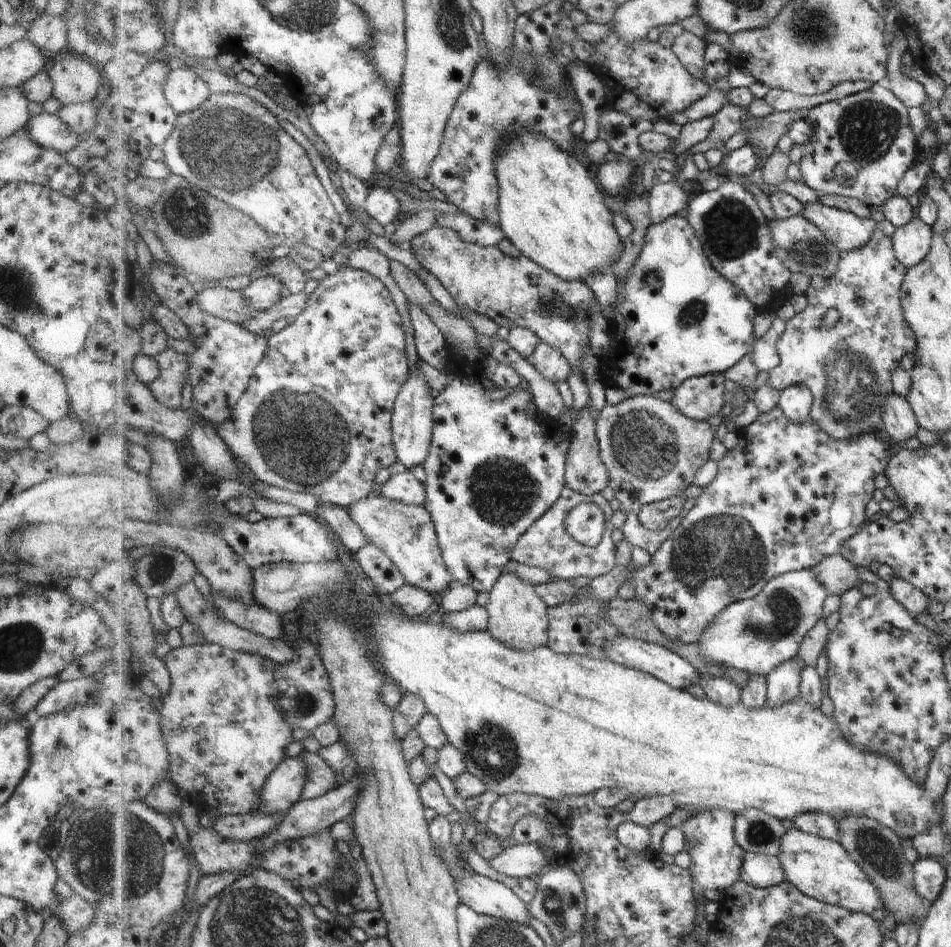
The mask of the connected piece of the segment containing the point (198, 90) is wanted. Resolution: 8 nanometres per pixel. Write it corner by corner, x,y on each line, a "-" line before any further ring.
187,65
170,72
164,89
178,115
201,108
212,95
210,84

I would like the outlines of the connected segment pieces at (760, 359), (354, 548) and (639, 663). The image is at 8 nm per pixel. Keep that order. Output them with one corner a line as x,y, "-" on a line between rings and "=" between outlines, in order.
776,316
771,330
754,344
752,357
760,371
769,372
780,363
777,343
785,334
786,322
783,318
=
322,502
322,511
317,514
329,527
336,530
343,545
352,552
356,553
369,544
361,527
351,518
348,510
344,507
=
619,635
615,639
610,639
608,641
606,651
608,652
609,659
616,663
650,674
670,684
673,688
689,690
690,687
694,687
695,685
701,686
699,670
695,669
688,660
678,655
677,652
667,647
662,647
660,644

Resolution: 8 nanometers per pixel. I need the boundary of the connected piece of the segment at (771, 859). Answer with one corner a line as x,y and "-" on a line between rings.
747,853
740,880
754,887
772,887
786,880
785,869
776,856

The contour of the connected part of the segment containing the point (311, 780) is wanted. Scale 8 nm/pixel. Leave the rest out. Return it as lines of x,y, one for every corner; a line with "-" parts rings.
304,750
299,756
304,761
307,772
302,792
303,801
316,799
335,788
337,774
319,753

